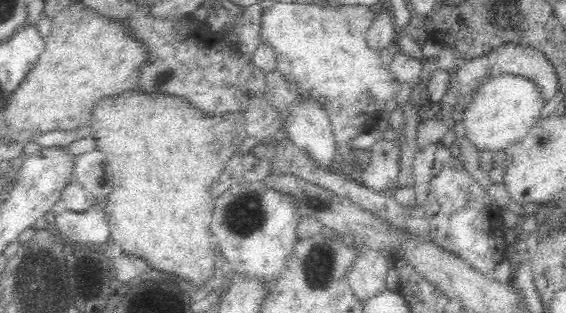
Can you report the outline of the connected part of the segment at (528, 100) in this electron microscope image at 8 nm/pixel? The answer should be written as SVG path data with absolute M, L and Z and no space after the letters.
M519 74L490 75L467 99L462 121L467 138L477 148L496 150L502 154L506 147L520 141L536 126L546 103L542 89L533 80Z

